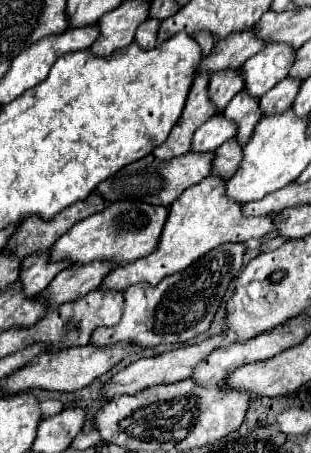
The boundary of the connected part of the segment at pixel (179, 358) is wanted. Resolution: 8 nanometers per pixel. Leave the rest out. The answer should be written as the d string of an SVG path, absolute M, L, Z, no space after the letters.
M213 336L205 342L199 342L195 346L183 346L183 348L177 348L177 350L171 350L171 352L163 352L155 358L141 358L133 364L129 364L127 368L123 368L121 372L117 372L111 380L107 380L103 384L103 400L113 400L117 396L123 396L123 394L137 394L145 388L151 388L151 386L159 386L159 384L173 384L173 382L179 382L179 380L185 380L191 376L191 368L203 360L205 356L209 356L213 350L217 350L219 346L223 344L223 336Z

